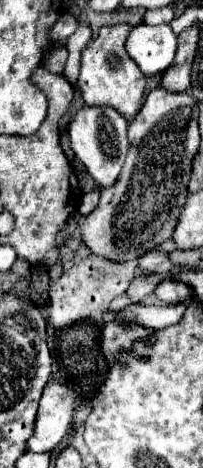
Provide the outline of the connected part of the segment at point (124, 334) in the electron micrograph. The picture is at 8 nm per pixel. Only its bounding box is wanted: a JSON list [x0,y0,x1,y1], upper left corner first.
[102,322,152,358]

